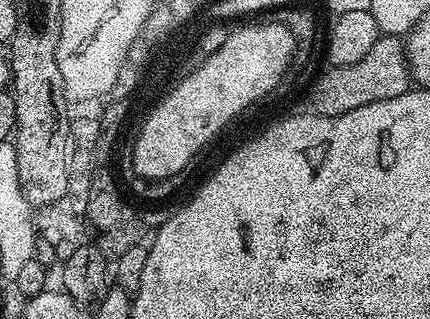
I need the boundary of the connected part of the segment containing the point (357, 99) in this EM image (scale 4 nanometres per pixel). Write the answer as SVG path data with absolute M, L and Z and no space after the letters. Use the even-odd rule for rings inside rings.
M378 36L363 60L355 64L329 66L326 71L313 86L312 109L328 118L343 116L343 112L355 112L355 108L363 108L363 104L375 104L375 100L403 96L411 88L407 50L402 39L397 36Z

